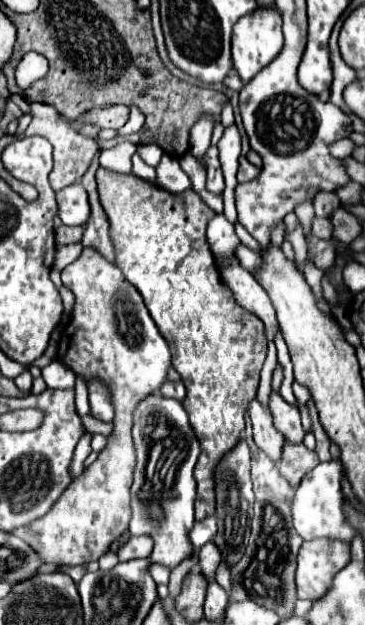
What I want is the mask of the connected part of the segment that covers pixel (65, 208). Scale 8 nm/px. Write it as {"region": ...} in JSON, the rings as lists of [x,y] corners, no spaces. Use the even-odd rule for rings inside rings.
{"region":[[[80,183],[66,187],[64,191],[56,193],[58,201],[58,215],[64,225],[84,225],[90,215],[88,195]]]}

